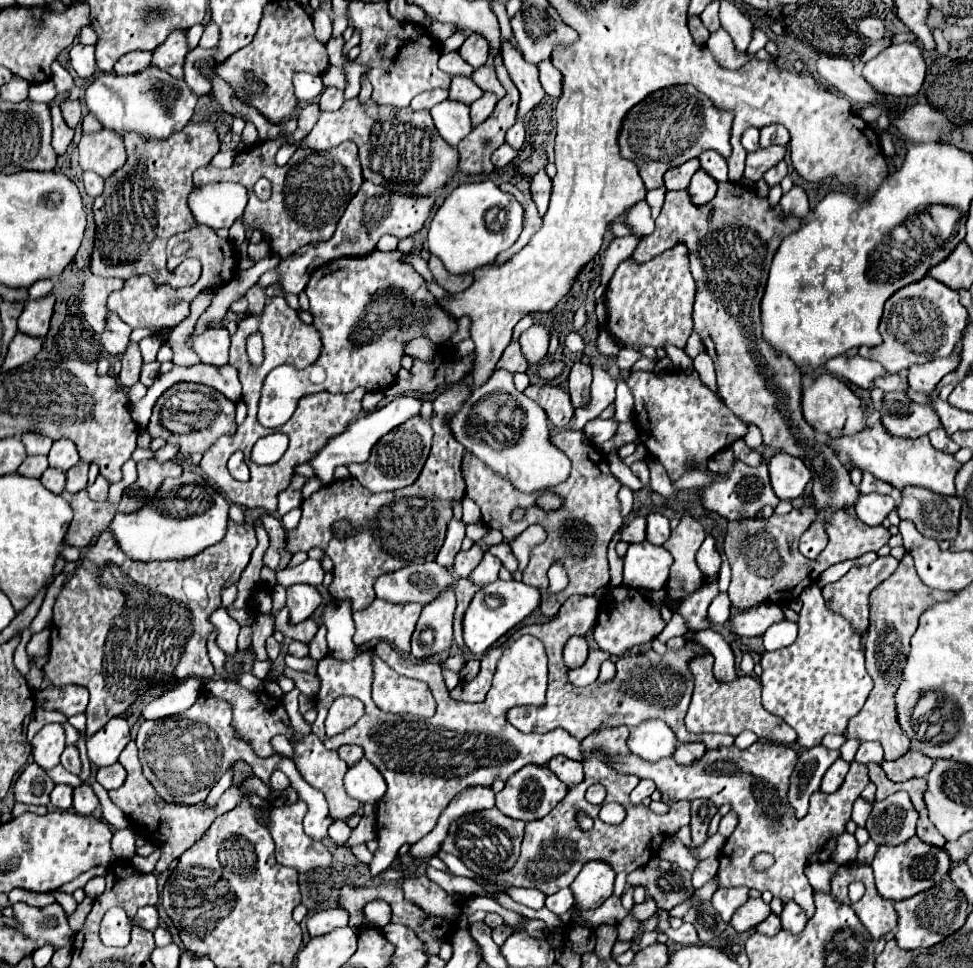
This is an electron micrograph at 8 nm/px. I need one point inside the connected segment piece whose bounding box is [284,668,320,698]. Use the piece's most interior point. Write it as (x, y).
(309, 684)

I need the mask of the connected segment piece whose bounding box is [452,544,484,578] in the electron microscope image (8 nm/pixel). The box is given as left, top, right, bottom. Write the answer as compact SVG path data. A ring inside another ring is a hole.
M474 544L468 552L458 552L458 554L456 554L456 560L454 560L452 570L454 570L454 574L456 574L458 578L468 578L470 572L476 568L476 564L478 564L482 558L484 558L484 550L482 550L478 544Z

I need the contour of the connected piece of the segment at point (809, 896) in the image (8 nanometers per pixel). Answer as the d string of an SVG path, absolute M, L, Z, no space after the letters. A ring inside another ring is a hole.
M756 742L746 750L740 750L736 746L708 750L704 758L692 762L690 766L680 766L672 758L652 764L632 754L618 760L618 770L624 774L636 774L638 778L654 780L662 792L662 798L668 802L703 798L712 801L717 808L730 804L732 812L738 814L738 826L718 854L718 886L746 886L760 892L770 890L782 902L794 900L800 908L804 908L806 916L812 918L814 890L804 870L812 862L828 862L832 858L832 852L836 850L836 836L846 830L852 814L852 804L870 780L868 768L864 764L852 762L842 786L832 794L824 794L820 790L814 792L810 796L808 814L796 820L796 812L788 808L788 780L794 772L796 760L798 754L790 746ZM758 852L770 852L776 858L776 864L764 872L756 872L750 860Z

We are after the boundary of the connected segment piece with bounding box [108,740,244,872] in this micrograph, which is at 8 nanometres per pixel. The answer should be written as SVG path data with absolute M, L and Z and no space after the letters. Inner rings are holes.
M132 740L120 754L120 764L124 764L126 772L128 772L128 778L126 782L118 788L118 790L110 790L108 796L110 800L128 816L128 820L132 822L134 830L138 830L142 836L146 836L148 840L152 842L158 842L160 848L162 848L162 856L156 864L156 872L164 872L170 862L174 858L180 858L184 850L188 850L208 828L210 824L222 816L224 812L228 812L232 806L236 806L240 802L240 798L244 796L236 786L228 788L222 798L218 800L216 806L208 806L206 802L200 802L200 804L194 804L194 806L188 806L188 804L168 804L164 802L154 786L144 778L142 774L142 768L140 768L140 760L138 760L138 750L136 750L136 742Z

